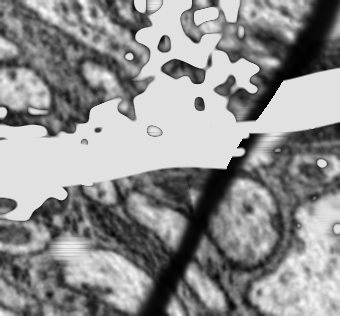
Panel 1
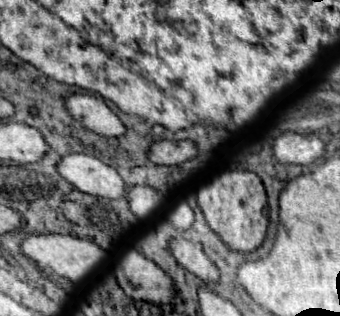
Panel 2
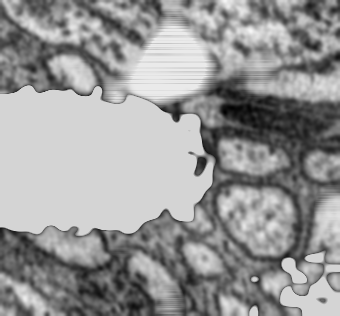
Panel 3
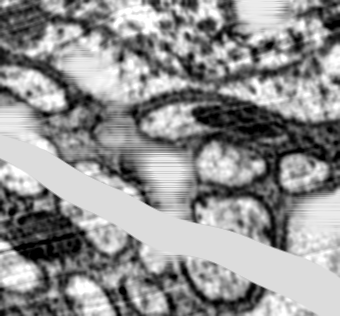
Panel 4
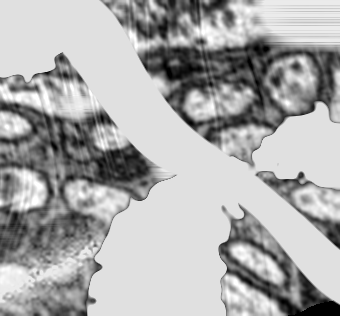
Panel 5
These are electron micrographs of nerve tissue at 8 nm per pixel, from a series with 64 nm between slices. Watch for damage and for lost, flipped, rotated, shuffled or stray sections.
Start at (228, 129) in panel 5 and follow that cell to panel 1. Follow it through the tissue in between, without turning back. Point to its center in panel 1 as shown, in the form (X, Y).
(243, 210)

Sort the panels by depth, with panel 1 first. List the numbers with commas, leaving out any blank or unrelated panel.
1, 2, 3, 4, 5

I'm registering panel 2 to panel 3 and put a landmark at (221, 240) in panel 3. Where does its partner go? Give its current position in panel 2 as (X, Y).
(196, 234)

